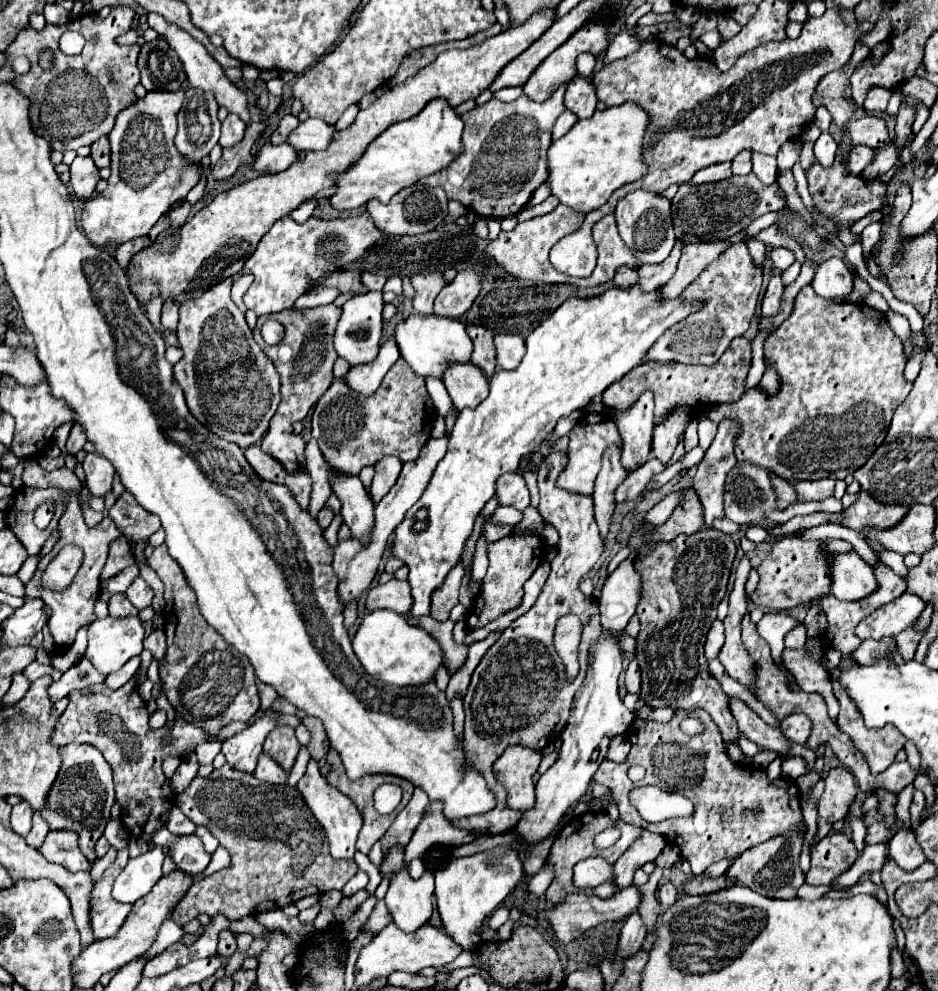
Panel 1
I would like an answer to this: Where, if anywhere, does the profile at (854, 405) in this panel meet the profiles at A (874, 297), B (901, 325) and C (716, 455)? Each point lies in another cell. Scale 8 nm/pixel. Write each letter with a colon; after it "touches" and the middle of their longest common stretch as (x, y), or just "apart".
A: touches (872, 308)
B: touches (897, 336)
C: touches (736, 439)

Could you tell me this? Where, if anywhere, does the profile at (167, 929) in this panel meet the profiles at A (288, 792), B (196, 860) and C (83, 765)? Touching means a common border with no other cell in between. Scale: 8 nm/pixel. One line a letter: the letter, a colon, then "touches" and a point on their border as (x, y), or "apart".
A: touches (175, 922)
B: apart
C: apart

